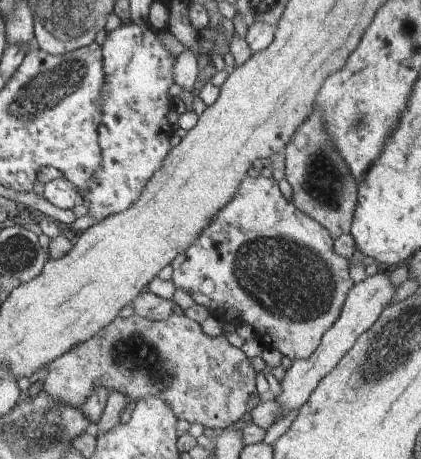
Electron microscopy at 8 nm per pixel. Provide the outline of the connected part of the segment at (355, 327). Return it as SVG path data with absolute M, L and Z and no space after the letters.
M377 272L367 276L364 280L353 283L352 288L346 295L340 316L336 322L324 333L319 347L307 359L293 360L292 366L286 371L282 385L282 394L275 399L279 404L277 420L286 416L291 410L300 408L309 399L310 394L318 386L323 376L326 376L342 357L354 346L356 339L370 328L374 321L378 320L380 313L390 304L392 296L395 295L395 286L392 285L390 277L385 272Z

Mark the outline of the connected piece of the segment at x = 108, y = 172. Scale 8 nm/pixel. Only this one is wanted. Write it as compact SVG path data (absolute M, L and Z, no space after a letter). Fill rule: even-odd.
M150 22L122 23L110 31L101 46L106 78L101 88L98 127L101 167L97 168L93 180L86 181L81 196L81 203L88 206L87 215L96 223L130 208L172 148L170 138L174 126L168 122L168 112L178 107L179 101L168 94L168 88L174 83L172 68L177 57L166 49L157 34Z

